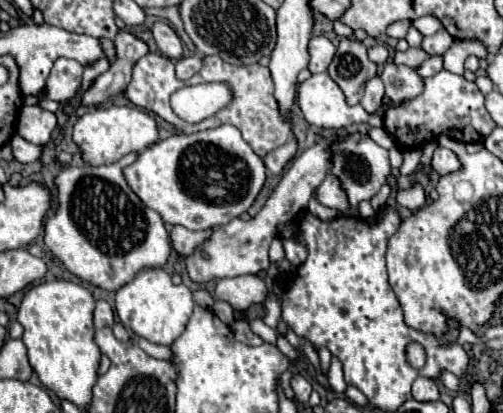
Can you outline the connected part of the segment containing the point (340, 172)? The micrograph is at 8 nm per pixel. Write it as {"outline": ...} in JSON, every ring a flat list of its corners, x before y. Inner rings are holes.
{"outline":[[353,132,347,138,333,144,333,174,341,180,345,192,349,196,349,210,346,210,343,214,360,217,357,213,357,204,361,200,371,200,391,174,389,154,387,154,385,148,375,144,367,134]]}

